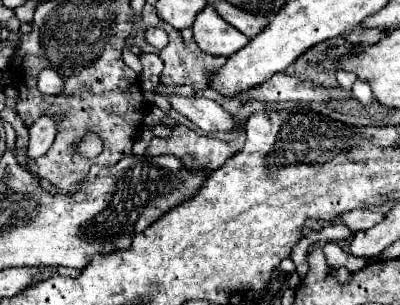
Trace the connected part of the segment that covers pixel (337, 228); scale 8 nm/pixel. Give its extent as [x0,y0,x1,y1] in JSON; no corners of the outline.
[296,221,354,250]

